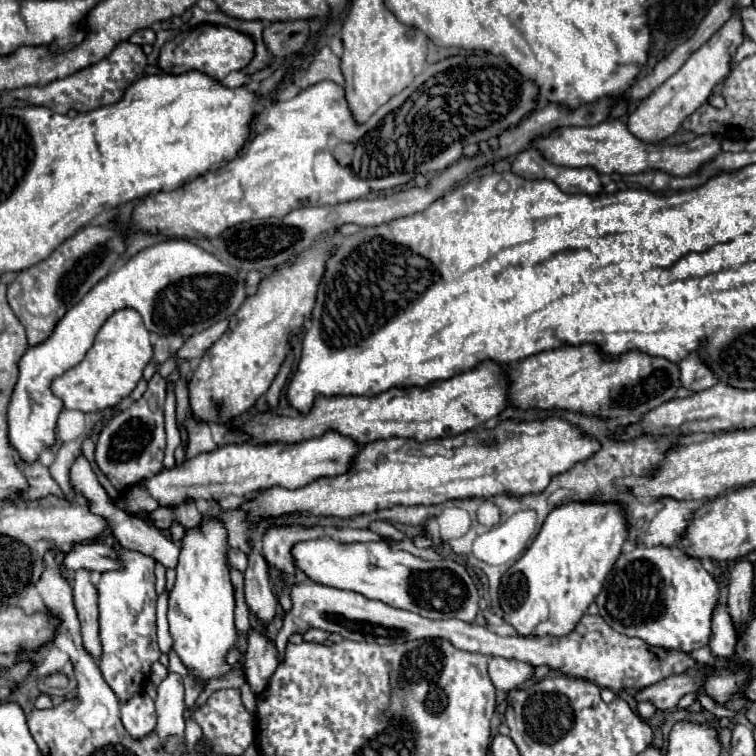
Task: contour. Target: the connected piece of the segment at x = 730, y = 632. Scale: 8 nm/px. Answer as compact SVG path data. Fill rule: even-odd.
M720 602L712 616L712 638L710 638L712 656L714 658L730 658L734 654L736 642L738 642L738 634L734 630L726 604Z

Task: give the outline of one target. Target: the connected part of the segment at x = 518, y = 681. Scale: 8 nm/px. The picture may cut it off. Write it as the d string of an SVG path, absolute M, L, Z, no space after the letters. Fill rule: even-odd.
M490 658L488 674L496 690L510 692L522 686L526 680L532 678L534 668L520 660L506 660L506 658Z

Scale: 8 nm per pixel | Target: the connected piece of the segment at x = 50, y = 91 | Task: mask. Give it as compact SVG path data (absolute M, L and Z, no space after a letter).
M122 42L118 44L118 48L114 48L114 52L110 56L106 56L104 60L78 70L72 76L66 76L62 80L54 80L46 86L28 86L28 88L18 88L12 90L10 96L24 100L28 104L38 104L38 106L46 106L58 114L66 114L70 108L78 110L78 112L88 112L112 102L118 102L122 98L122 92L126 86L130 86L146 68L146 56L142 52L142 48L138 44L132 42Z

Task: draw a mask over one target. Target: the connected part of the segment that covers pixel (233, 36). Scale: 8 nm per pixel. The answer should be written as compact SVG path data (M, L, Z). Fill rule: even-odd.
M202 24L192 32L182 32L176 38L168 40L162 46L162 54L158 56L158 68L170 74L182 74L190 70L198 70L202 74L210 74L216 82L222 82L230 72L246 68L246 64L254 56L254 42L250 36L236 32L226 26Z

